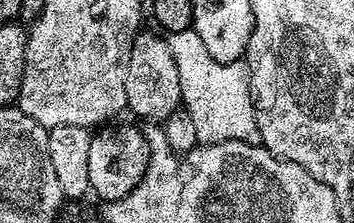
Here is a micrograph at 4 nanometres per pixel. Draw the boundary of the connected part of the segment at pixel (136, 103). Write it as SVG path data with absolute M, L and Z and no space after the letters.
M146 30L139 31L132 39L124 66L126 108L130 114L132 112L144 118L143 121L156 124L167 121L182 104L181 80L173 53L170 52L167 39L158 36Z

